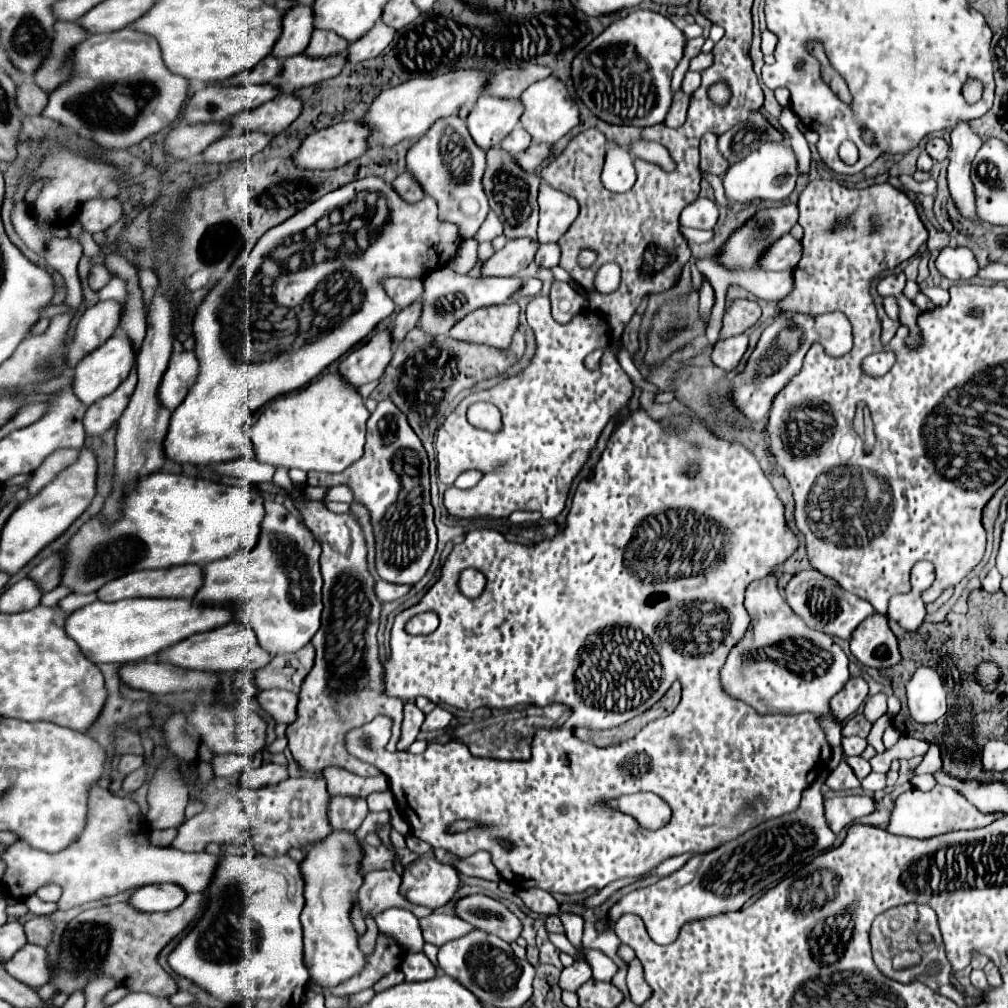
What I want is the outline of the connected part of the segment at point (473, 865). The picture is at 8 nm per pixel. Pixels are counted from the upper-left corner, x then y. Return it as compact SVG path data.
M479 851L467 859L459 859L456 869L463 875L469 877L481 877L481 879L489 879L489 881L499 881L501 875L497 873L495 865L491 863L491 857L487 851Z

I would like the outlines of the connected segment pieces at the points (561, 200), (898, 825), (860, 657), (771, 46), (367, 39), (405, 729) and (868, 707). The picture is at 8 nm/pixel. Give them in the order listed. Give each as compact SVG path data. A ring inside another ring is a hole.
M541 183L539 187L539 243L559 241L559 237L569 229L569 225L579 215L577 199Z
M935 785L931 791L909 789L909 791L901 793L895 799L895 805L891 809L887 831L893 833L893 835L905 835L905 837L915 837L915 839L931 839L931 837L945 835L945 833L951 833L951 831L985 827L993 819L995 819L993 815L983 815L959 791L955 791L951 787L945 787L945 785Z
M885 615L867 617L851 635L851 653L859 663L873 669L889 669L901 661L897 639Z
M765 29L763 31L763 41L761 41L761 51L763 51L763 55L773 55L773 51L775 51L775 47L777 47L777 35L773 33L773 31L769 31L769 29Z
M381 19L375 23L375 27L365 33L361 39L357 39L355 43L351 43L347 47L347 55L349 55L349 63L361 63L367 59L377 57L393 39L393 29L387 27Z
M405 703L405 719L403 719L403 727L401 727L401 739L397 743L399 751L407 751L409 745L417 739L423 719L425 719L425 715L415 703Z
M883 693L879 697L869 697L867 703L865 703L865 717L875 723L881 715L887 713L887 697L883 697Z

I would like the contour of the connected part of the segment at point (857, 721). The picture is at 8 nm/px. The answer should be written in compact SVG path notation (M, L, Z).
M855 715L853 719L847 721L847 725L843 727L843 735L859 735L859 737L867 737L871 731L871 723L863 717L863 715Z

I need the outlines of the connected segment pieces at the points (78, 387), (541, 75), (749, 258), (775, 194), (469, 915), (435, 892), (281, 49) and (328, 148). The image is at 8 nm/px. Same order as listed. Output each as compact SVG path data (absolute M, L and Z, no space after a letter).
M123 333L113 335L107 343L103 343L103 347L99 347L97 351L89 353L85 359L79 361L79 365L75 369L75 381L73 381L75 395L87 407L93 405L95 401L107 397L109 393L113 393L127 379L127 375L133 367L133 361L135 361L135 351L131 347L131 341Z
M525 63L513 69L503 69L489 79L489 87L485 87L485 93L503 99L517 99L521 91L525 91L533 81L545 79L549 75L551 75L549 67L533 63Z
M793 203L759 211L725 243L721 263L725 267L753 267L761 251L787 233L795 223L797 205Z
M761 143L757 151L749 153L741 163L735 163L723 175L725 195L731 203L749 205L753 201L787 201L795 189L795 181L799 177L797 159L793 149L787 143Z
M469 895L455 903L455 915L471 923L475 929L493 933L503 941L515 941L521 931L521 919L507 909L501 901L495 901L487 895Z
M423 855L403 867L401 895L411 903L439 909L453 901L459 875L451 865L439 863L433 855Z
M311 5L293 7L283 15L283 33L273 45L271 55L277 55L281 61L297 53L303 53L313 33L313 9Z
M345 121L345 123L337 123L333 127L315 131L311 135L305 137L305 141L301 143L301 147L297 147L297 151L291 155L293 157L293 165L305 169L315 169L315 171L327 171L327 169L337 169L353 159L357 159L359 155L363 155L365 151L365 139L369 137L367 127L361 121Z

